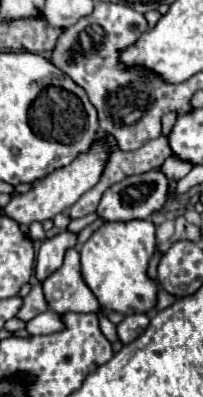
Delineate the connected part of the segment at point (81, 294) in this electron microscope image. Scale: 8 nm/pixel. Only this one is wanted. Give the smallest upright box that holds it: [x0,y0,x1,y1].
[42,248,102,313]

